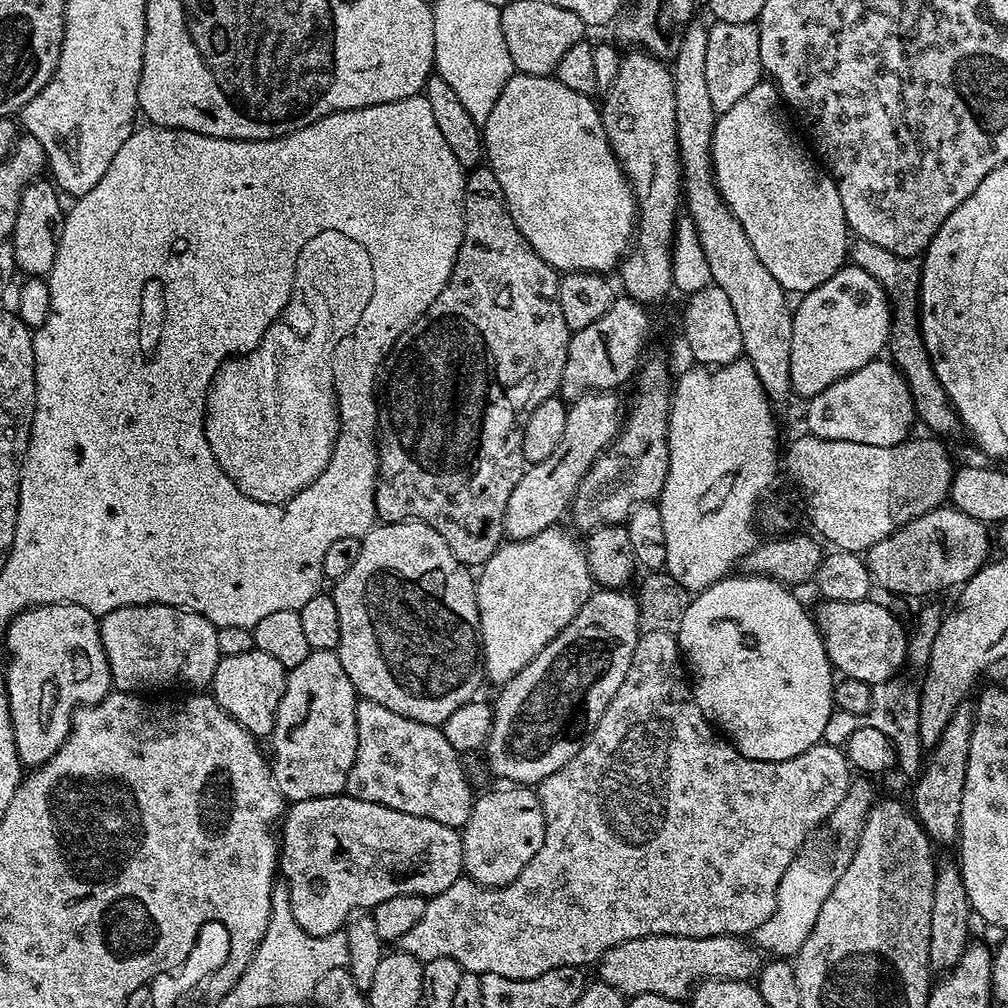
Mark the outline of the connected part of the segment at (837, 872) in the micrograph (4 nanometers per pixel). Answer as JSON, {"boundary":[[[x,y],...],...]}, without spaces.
{"boundary":[[[856,779],[849,783],[846,796],[828,815],[827,821],[804,841],[795,860],[786,866],[786,874],[782,874],[782,882],[778,882],[774,914],[750,934],[751,943],[761,953],[772,952],[768,954],[776,958],[796,957],[798,950],[802,950],[802,942],[810,938],[810,930],[814,930],[814,922],[818,922],[818,913],[822,911],[826,898],[830,898],[830,890],[834,890],[838,878],[842,878],[846,866],[850,866],[864,819],[878,799],[875,786],[868,781],[871,779]]]}

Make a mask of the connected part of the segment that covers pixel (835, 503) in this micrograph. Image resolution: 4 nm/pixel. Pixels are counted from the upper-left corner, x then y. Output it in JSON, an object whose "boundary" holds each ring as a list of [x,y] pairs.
{"boundary":[[[804,432],[784,450],[784,467],[802,490],[813,531],[841,552],[867,553],[914,518],[941,507],[949,497],[954,463],[937,437],[910,438],[894,446],[824,439]]]}

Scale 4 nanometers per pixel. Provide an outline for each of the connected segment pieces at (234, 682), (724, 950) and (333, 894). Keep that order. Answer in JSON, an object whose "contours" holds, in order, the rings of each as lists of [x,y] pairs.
{"contours":[[[[257,648],[246,654],[221,656],[218,670],[214,670],[210,695],[251,736],[268,738],[274,730],[274,718],[278,714],[278,702],[282,702],[282,694],[286,690],[288,673],[289,669],[284,668],[282,662],[277,662],[271,654],[262,654],[262,650]]],[[[643,936],[607,948],[598,961],[598,980],[601,984],[614,986],[614,990],[623,992],[628,998],[658,994],[683,1001],[703,980],[751,981],[759,974],[761,967],[761,953],[747,939],[739,936]]],[[[347,794],[306,798],[289,803],[282,817],[282,827],[278,832],[278,872],[288,885],[290,910],[294,910],[294,922],[298,922],[298,926],[302,926],[302,930],[306,930],[306,934],[311,936],[325,936],[341,931],[353,919],[354,914],[361,910],[377,908],[379,904],[386,902],[386,898],[394,898],[398,894],[414,894],[425,898],[442,894],[450,886],[454,886],[456,880],[461,879],[463,870],[462,842],[460,841],[460,832],[457,829],[442,826],[442,822],[434,822],[430,818],[418,818],[414,814],[402,814],[402,810],[394,810],[390,806],[382,806],[374,802],[362,802]]]]}

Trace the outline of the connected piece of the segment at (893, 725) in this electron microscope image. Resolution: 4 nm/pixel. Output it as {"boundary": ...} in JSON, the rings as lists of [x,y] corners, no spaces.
{"boundary":[[[900,676],[892,677],[884,683],[873,685],[870,698],[870,710],[864,715],[850,715],[845,712],[833,711],[831,720],[826,724],[824,740],[827,744],[841,747],[848,740],[850,734],[863,726],[871,726],[880,730],[886,738],[890,738],[895,746],[897,769],[909,778],[920,775],[923,769],[924,745],[921,742],[919,729],[920,692],[917,685],[906,682]]]}

